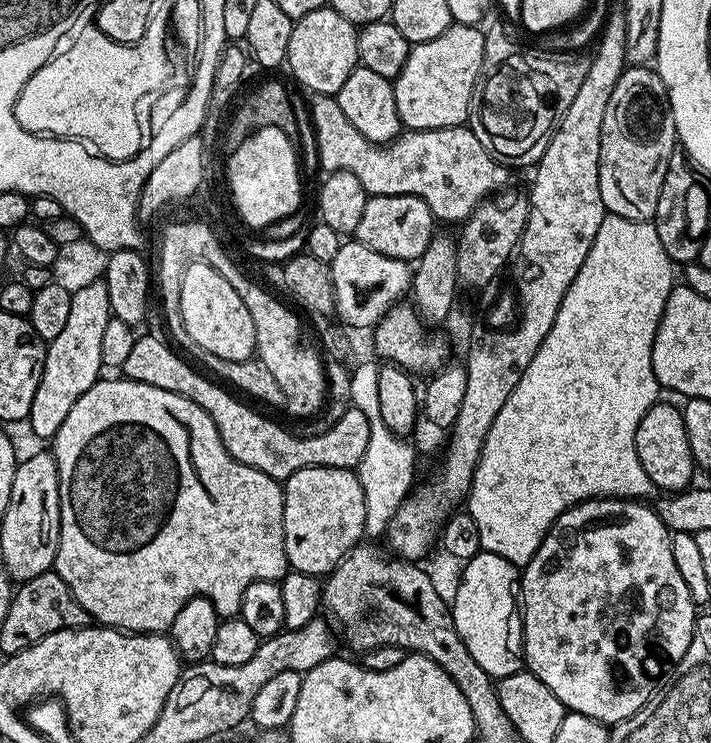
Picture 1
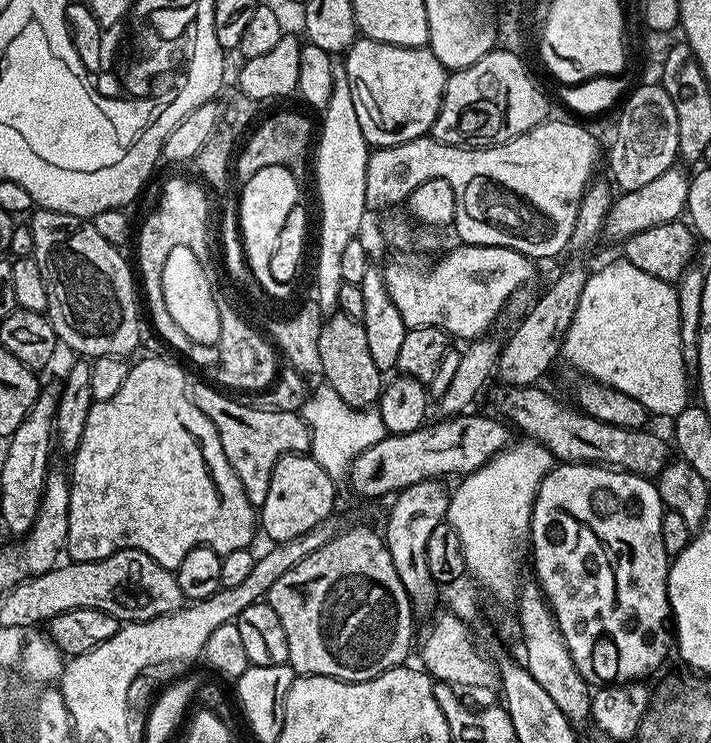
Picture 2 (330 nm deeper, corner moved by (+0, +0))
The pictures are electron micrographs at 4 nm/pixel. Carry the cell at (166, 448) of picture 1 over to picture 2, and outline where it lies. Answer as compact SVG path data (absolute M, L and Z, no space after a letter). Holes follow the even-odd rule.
M145 355L145 360L133 363L126 374L126 382L122 382L118 394L114 398L97 400L90 410L90 418L86 418L86 430L82 430L82 442L78 450L71 457L70 463L70 526L68 527L68 543L66 556L72 562L90 562L101 560L123 548L142 550L154 558L163 568L175 568L180 565L182 558L190 554L195 548L209 548L220 553L221 556L230 554L234 550L242 550L251 545L252 535L258 532L258 512L252 507L250 498L246 498L246 490L242 490L242 482L238 482L238 474L230 466L226 458L226 450L222 450L222 442L218 438L218 430L214 430L214 422L198 410L192 401L190 380L184 377L184 372L164 356Z

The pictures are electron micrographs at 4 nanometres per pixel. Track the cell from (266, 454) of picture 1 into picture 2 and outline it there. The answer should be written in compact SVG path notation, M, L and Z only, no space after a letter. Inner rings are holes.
M193 383L190 388L192 401L198 410L202 410L202 414L206 414L206 418L210 418L210 422L214 422L222 450L226 450L226 458L234 474L238 474L238 482L242 482L246 498L250 498L252 507L259 510L266 502L266 494L270 491L270 474L278 458L307 453L312 447L312 435L300 412L250 410L250 406L240 405L231 395L209 384Z

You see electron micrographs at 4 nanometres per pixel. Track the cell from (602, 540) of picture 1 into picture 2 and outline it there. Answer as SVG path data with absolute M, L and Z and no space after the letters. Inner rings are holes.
M557 463L548 476L540 483L540 489L536 495L536 501L532 507L532 530L530 533L530 552L532 548L532 564L536 567L535 583L539 584L544 592L544 599L548 601L552 607L552 613L556 616L556 624L562 630L562 638L566 642L566 646L570 650L570 658L574 658L574 666L578 666L578 670L582 674L582 678L588 681L592 686L615 686L617 684L631 684L633 682L643 681L643 676L648 676L651 672L656 672L664 664L664 659L671 653L674 648L674 632L670 627L670 617L672 615L672 607L668 601L668 566L670 557L666 554L666 546L662 546L662 518L666 509L664 503L660 501L660 495L656 489L655 483L647 476L635 476L633 472L622 472L619 468L610 468L603 464L565 464Z

